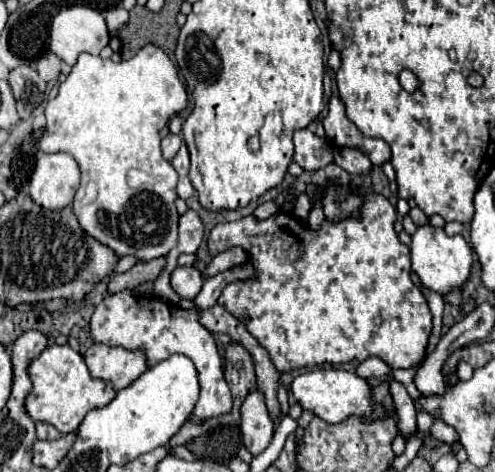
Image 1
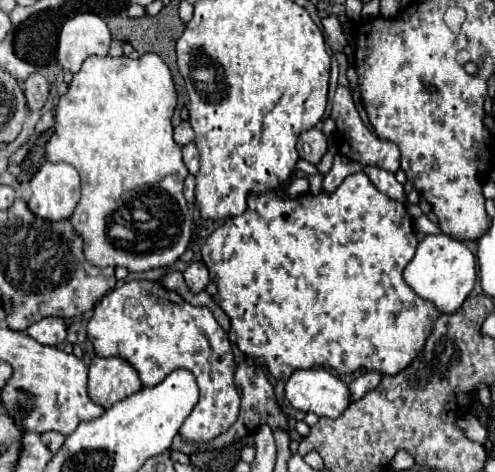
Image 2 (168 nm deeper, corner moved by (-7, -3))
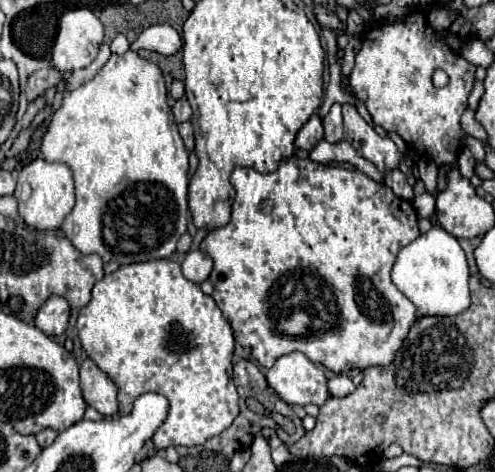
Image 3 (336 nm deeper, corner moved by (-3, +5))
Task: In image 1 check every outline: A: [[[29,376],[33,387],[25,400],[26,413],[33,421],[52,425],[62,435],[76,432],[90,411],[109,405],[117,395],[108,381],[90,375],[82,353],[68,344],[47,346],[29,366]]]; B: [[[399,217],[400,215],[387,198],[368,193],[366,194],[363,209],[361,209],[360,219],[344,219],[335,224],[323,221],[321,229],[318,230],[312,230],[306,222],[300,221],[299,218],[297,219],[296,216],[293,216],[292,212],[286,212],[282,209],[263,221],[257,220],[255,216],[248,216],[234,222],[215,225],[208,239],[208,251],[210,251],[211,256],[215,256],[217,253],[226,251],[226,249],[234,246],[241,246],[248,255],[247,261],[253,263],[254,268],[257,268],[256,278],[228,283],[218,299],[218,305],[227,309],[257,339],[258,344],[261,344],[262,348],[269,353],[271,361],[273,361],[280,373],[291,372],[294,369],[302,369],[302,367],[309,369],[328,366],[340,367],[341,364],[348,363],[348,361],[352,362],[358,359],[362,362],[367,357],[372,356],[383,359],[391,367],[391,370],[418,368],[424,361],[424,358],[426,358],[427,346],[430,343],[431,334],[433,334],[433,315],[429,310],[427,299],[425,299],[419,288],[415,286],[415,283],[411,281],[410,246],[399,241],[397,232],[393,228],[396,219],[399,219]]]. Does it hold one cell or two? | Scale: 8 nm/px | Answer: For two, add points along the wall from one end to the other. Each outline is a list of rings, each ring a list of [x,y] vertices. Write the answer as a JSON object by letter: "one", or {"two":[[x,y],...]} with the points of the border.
{"A":"one","B":"one"}

